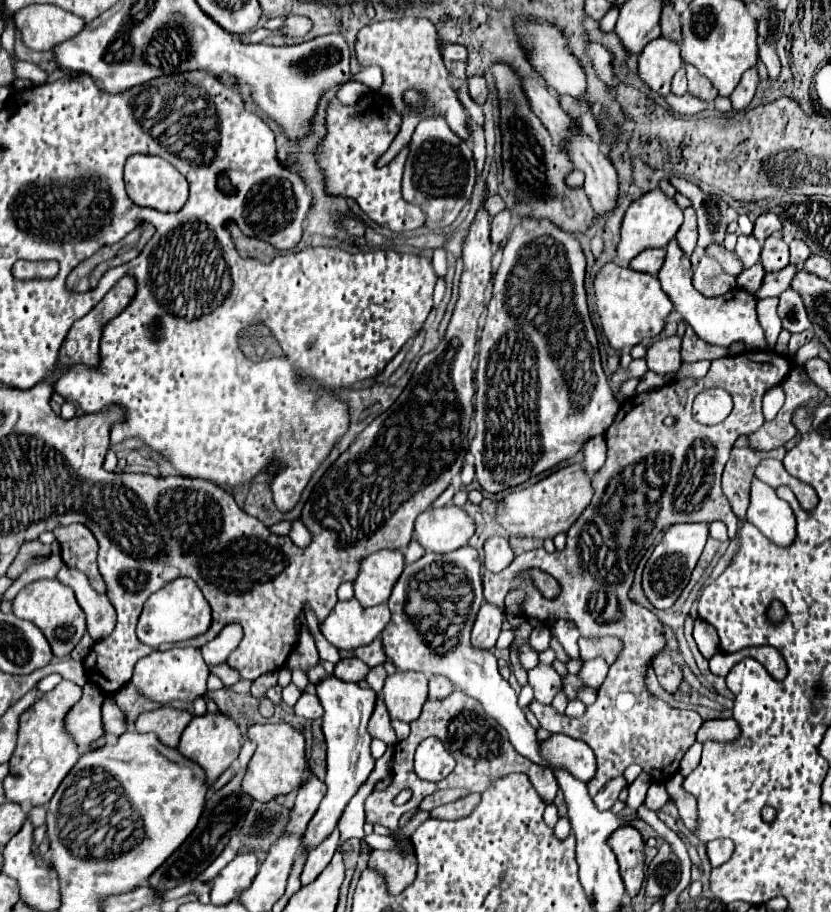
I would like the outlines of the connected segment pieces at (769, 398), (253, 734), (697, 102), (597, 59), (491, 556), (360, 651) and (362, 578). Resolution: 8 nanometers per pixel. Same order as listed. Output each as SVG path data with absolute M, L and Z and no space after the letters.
M776 386L774 390L770 390L770 394L766 394L762 402L762 411L766 422L774 420L774 416L780 412L780 408L782 408L782 404L784 404L782 386Z
M252 724L246 732L248 740L256 744L256 750L248 762L242 790L258 802L268 802L278 794L288 794L302 786L310 776L304 760L304 736L290 724Z
M668 94L668 96L666 96L666 102L668 102L668 106L670 106L676 114L682 114L682 116L694 116L694 114L698 114L700 110L708 108L706 102L702 102L700 98L694 98L692 94L682 94L682 96Z
M586 42L584 52L588 54L588 58L590 58L590 62L592 62L598 78L600 78L602 82L606 82L608 86L612 86L612 84L614 84L614 72L612 72L612 64L610 64L610 62L612 62L610 52L608 52L606 48L594 46L592 42Z
M494 536L494 538L486 540L486 544L484 544L484 566L490 572L504 570L512 560L514 560L514 554L512 554L506 538Z
M376 638L372 644L368 646L360 646L354 650L354 656L360 658L364 664L368 664L370 668L382 664L386 660L386 654L384 654L384 648L382 648L382 638Z
M380 550L360 560L360 574L354 580L354 596L364 608L390 598L392 586L404 570L404 556L398 550Z

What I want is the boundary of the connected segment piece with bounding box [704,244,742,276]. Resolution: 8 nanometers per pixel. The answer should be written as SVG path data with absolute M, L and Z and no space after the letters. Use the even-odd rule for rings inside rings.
M722 244L720 246L708 246L708 250L704 250L706 256L712 256L718 260L718 264L732 276L738 276L742 272L742 264L738 260L738 256L734 252L728 252Z

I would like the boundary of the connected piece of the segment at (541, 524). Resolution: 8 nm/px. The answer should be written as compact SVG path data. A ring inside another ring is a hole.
M572 464L552 472L550 476L538 480L528 488L514 490L506 494L506 500L498 502L496 520L508 532L510 538L554 538L560 532L568 532L568 528L576 522L582 510L590 504L592 486L590 478L584 472L582 464ZM512 500L512 504L510 504Z

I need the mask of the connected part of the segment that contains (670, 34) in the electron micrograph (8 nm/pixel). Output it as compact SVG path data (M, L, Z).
M664 6L662 10L662 18L660 18L660 26L662 26L662 36L672 40L672 42L680 42L680 16L674 12L672 6Z

